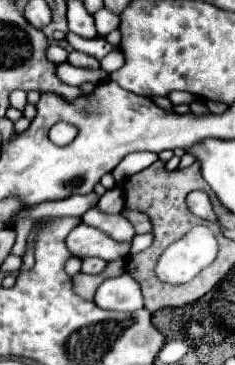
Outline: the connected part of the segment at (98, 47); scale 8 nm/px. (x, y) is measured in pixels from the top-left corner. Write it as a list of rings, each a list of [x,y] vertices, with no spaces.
[[[69,32],[66,40],[74,50],[89,54],[98,61],[115,49],[115,47],[109,44],[103,37],[85,39]]]

